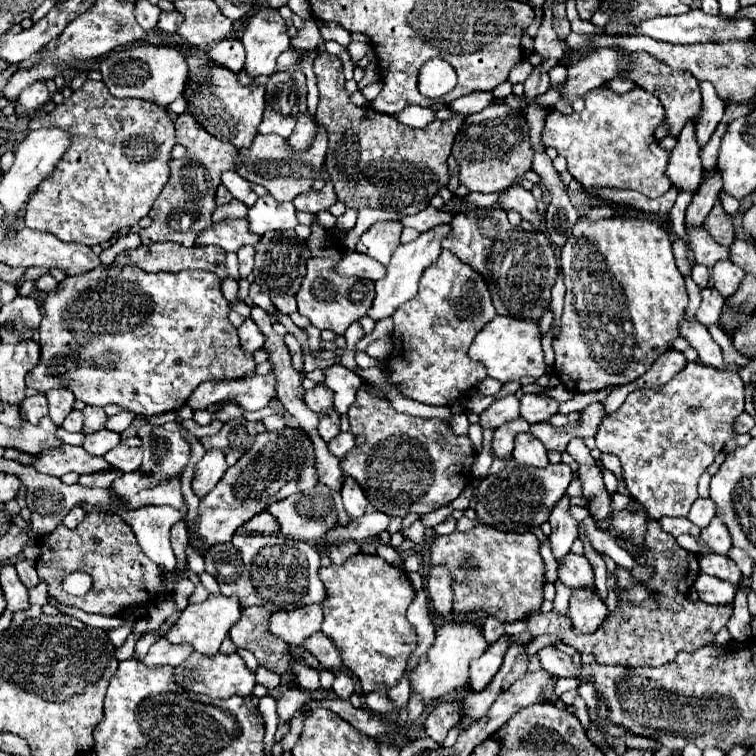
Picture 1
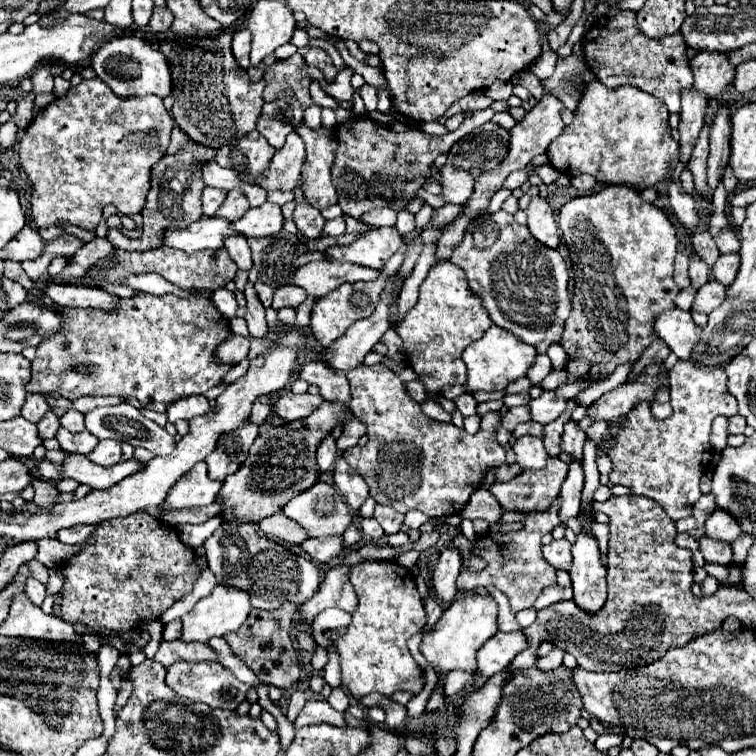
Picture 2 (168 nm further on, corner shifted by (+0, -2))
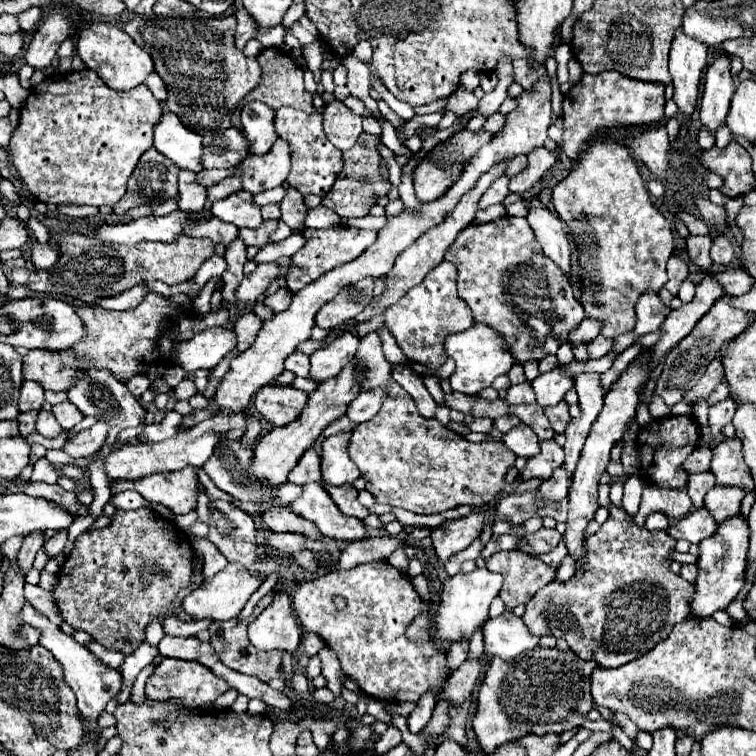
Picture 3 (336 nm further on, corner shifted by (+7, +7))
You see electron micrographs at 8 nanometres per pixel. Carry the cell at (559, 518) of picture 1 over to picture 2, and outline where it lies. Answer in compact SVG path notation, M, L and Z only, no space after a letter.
M572 459L570 463L570 471L568 477L562 483L560 489L560 499L562 499L562 507L560 507L560 519L562 523L566 523L570 517L576 517L580 511L580 495L582 495L582 487L584 487L584 471L582 471L582 463Z

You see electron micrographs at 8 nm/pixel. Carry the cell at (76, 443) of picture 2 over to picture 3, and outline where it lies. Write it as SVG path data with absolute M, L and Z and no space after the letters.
M41 410L39 418L37 418L37 432L41 436L45 436L45 438L57 438L63 430L61 430L61 426L57 424L57 420L55 420L55 416L51 412Z

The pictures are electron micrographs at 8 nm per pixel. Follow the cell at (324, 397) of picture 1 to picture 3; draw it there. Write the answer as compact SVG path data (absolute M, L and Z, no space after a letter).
M265 386L255 396L255 408L273 426L293 422L305 408L307 394L293 386Z

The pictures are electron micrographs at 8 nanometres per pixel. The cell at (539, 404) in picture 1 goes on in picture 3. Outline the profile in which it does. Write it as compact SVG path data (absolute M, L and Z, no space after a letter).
M559 368L545 372L545 374L539 374L531 382L531 388L537 396L537 404L543 406L543 408L557 406L571 386L573 386L573 378L565 376Z

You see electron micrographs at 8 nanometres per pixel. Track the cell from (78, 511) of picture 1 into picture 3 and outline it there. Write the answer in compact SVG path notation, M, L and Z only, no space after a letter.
M63 528L63 530L57 530L55 536L53 536L49 542L45 542L47 554L49 554L49 556L57 556L57 554L63 550L63 546L65 546L67 536L69 536L69 532L67 532L65 528Z

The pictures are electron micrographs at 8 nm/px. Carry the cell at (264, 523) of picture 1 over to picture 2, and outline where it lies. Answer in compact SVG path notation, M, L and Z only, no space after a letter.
M274 513L272 517L266 517L264 521L258 523L262 533L268 535L272 541L284 541L284 543L302 543L308 539L308 533L296 525L296 521L284 517L284 513Z

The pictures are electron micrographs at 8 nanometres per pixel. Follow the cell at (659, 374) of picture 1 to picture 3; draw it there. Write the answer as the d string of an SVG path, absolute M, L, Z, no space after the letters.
M653 392L653 396L651 396L651 404L649 404L649 412L651 412L651 416L657 420L657 418L665 418L665 416L669 416L671 412L669 412L669 408L665 406L665 402L661 400L661 396L657 396L655 392Z

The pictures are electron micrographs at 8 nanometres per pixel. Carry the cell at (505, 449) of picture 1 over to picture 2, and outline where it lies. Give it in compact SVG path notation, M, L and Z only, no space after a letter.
M522 405L522 407L512 407L508 409L508 413L504 415L502 419L502 425L512 433L514 427L518 423L524 423L524 421L530 421L530 413L528 413L528 405Z

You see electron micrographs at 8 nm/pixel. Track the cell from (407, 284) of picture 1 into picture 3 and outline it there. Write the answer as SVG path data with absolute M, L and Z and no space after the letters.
M343 332L335 340L329 340L325 348L315 350L311 354L311 378L315 382L335 378L353 360L359 340L361 338L351 332Z

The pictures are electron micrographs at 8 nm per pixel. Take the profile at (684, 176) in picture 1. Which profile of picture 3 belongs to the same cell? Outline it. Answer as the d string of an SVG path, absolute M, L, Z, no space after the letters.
M679 28L671 44L669 72L673 76L673 86L675 86L673 100L683 116L691 116L695 112L699 82L707 62L705 58L707 58L707 44L701 44L699 40L685 36Z

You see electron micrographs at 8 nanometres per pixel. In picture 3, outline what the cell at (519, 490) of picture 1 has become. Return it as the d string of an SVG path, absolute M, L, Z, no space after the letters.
M545 440L541 442L541 452L533 458L527 460L523 474L519 474L519 480L531 480L531 478L539 478L539 480L547 480L555 468L559 468L563 464L563 448L555 442L555 440Z

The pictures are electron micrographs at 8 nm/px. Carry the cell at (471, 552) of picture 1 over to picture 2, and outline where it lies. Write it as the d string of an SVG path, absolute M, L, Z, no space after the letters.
M560 497L556 503L552 503L544 513L530 513L526 519L524 529L520 531L510 531L510 533L486 533L486 537L476 539L474 547L476 553L486 559L488 567L482 573L472 573L466 567L466 561L470 559L470 541L464 535L458 535L452 545L456 545L462 551L464 557L464 569L458 577L458 589L460 591L472 591L476 585L494 585L498 587L512 605L512 611L522 611L532 607L532 603L536 601L536 597L540 595L540 591L544 587L556 585L556 569L552 569L552 565L548 565L548 561L544 561L542 557L542 543L540 537L544 533L550 533L556 525L560 525Z

